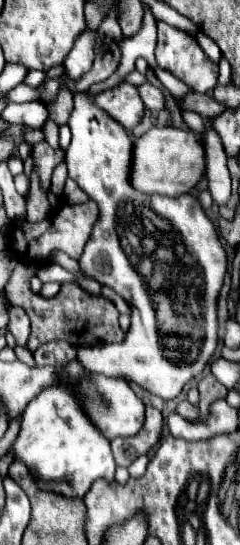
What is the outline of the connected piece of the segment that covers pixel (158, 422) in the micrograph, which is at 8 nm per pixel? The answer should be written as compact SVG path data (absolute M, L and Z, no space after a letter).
M146 406L144 428L136 436L112 440L112 452L114 452L116 464L128 468L140 454L146 454L160 440L162 422L164 422L164 418L162 418L160 410L156 410L154 406Z

